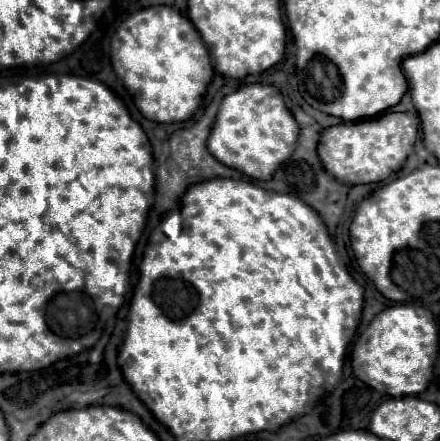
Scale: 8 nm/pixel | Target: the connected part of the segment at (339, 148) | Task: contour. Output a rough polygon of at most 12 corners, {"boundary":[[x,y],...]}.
{"boundary":[[384,113],[322,131],[340,183],[376,183],[414,149],[418,115]]}

